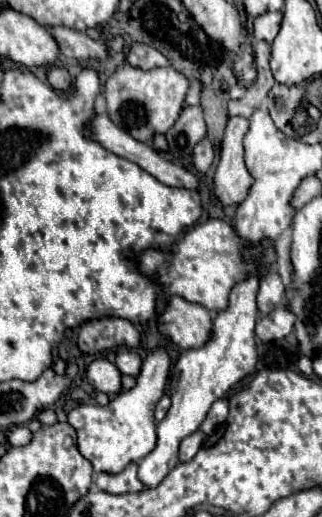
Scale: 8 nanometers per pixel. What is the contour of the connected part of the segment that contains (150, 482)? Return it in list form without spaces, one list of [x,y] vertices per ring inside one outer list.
[[[254,269],[242,283],[236,283],[230,291],[228,307],[218,311],[212,323],[210,339],[198,347],[182,351],[174,363],[174,387],[170,391],[172,405],[156,427],[158,443],[150,455],[146,455],[138,465],[138,479],[150,489],[156,487],[168,471],[178,465],[178,445],[184,437],[198,431],[200,423],[204,421],[210,405],[216,399],[224,399],[228,391],[242,381],[246,375],[254,373],[254,365],[258,361],[256,353],[256,339],[254,339],[254,325],[258,317],[256,293],[258,293],[260,269]]]

